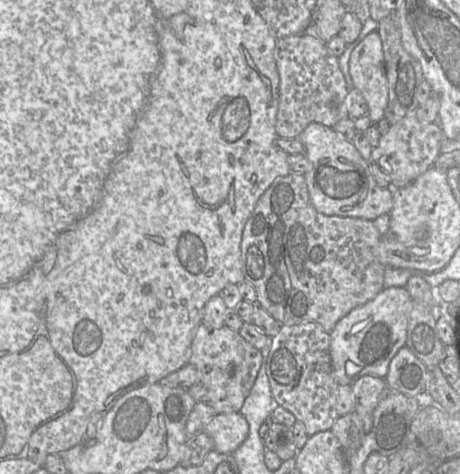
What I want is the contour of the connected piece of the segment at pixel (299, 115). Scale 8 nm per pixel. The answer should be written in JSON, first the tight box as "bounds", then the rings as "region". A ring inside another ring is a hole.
{"bounds":[275,33,349,138],"region":[[[313,33],[277,38],[275,60],[279,73],[279,104],[275,129],[278,138],[295,138],[312,122],[333,127],[348,117],[349,90],[338,58],[331,55],[327,44]]]}

